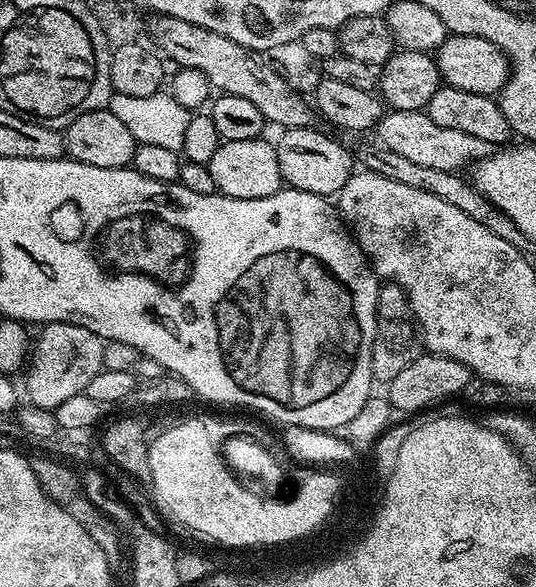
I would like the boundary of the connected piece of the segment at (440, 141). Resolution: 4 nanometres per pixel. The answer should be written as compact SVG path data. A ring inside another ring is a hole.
M390 110L383 113L376 127L377 141L384 148L392 148L396 156L404 156L427 168L440 168L440 172L462 172L471 164L487 158L492 152L491 143L476 140L468 132L456 132L456 128L440 128L432 124L430 117L420 110Z

